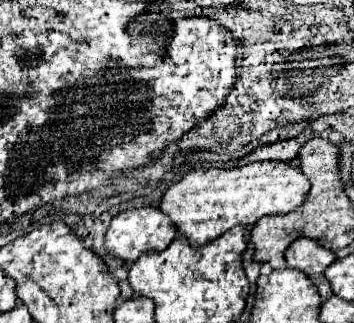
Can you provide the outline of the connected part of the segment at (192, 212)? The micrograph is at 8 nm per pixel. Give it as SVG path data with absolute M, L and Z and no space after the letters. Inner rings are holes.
M256 161L234 169L194 169L168 187L160 209L174 221L178 233L188 237L192 247L210 243L234 225L252 227L264 215L290 213L298 209L310 191L310 181L298 165L284 161Z

